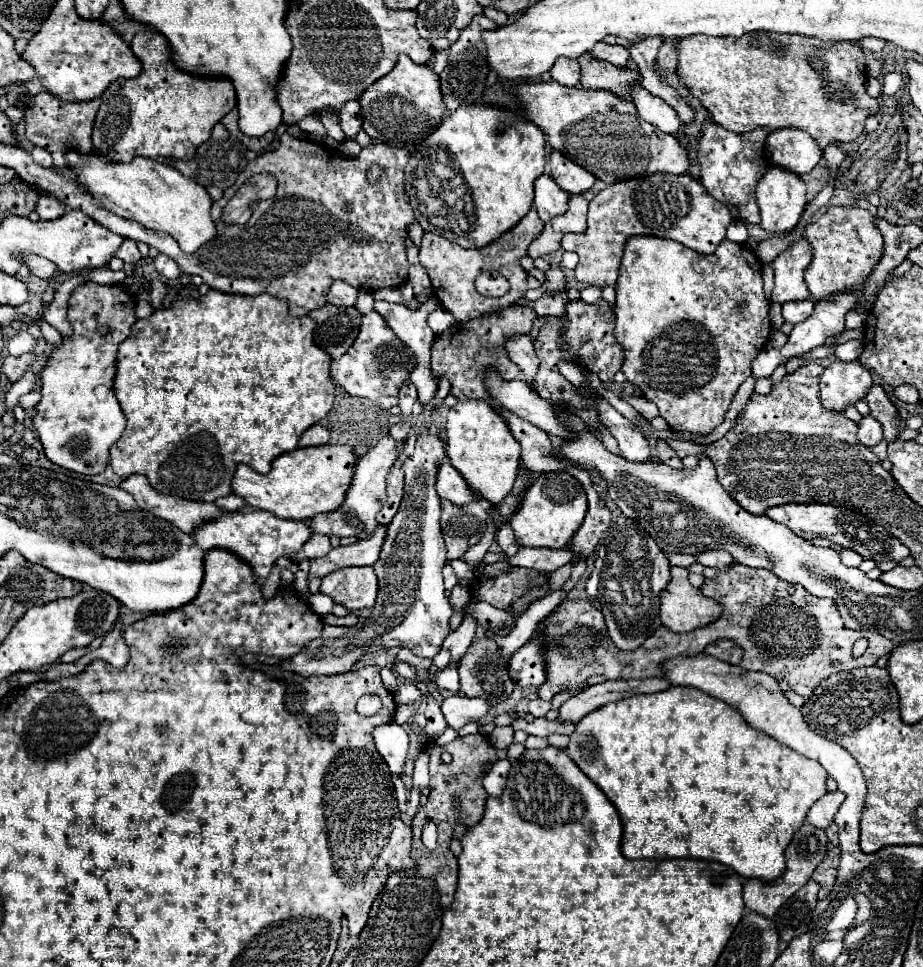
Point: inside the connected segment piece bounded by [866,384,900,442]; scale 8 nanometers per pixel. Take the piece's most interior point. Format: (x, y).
(880, 407)

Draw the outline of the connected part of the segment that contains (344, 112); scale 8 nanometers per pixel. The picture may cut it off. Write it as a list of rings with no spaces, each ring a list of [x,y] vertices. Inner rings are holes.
[[[348,100],[340,110],[340,126],[348,138],[354,138],[358,130],[362,128],[362,116],[360,116],[360,104],[358,100]]]

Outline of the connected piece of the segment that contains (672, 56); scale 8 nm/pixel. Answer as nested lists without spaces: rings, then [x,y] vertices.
[[[668,38],[668,40],[664,40],[664,44],[662,44],[662,48],[660,48],[660,52],[658,52],[658,58],[656,58],[656,64],[658,64],[658,72],[660,72],[660,76],[670,76],[670,74],[674,74],[676,72],[676,52],[672,50],[672,44],[674,44],[676,40],[674,38]]]

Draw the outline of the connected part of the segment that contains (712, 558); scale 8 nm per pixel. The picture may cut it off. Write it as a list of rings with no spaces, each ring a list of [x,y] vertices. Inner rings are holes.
[[[716,550],[716,552],[702,552],[702,554],[696,554],[696,560],[702,564],[702,566],[712,566],[712,568],[726,568],[730,566],[734,560],[732,556],[728,556],[728,552],[724,550]]]

